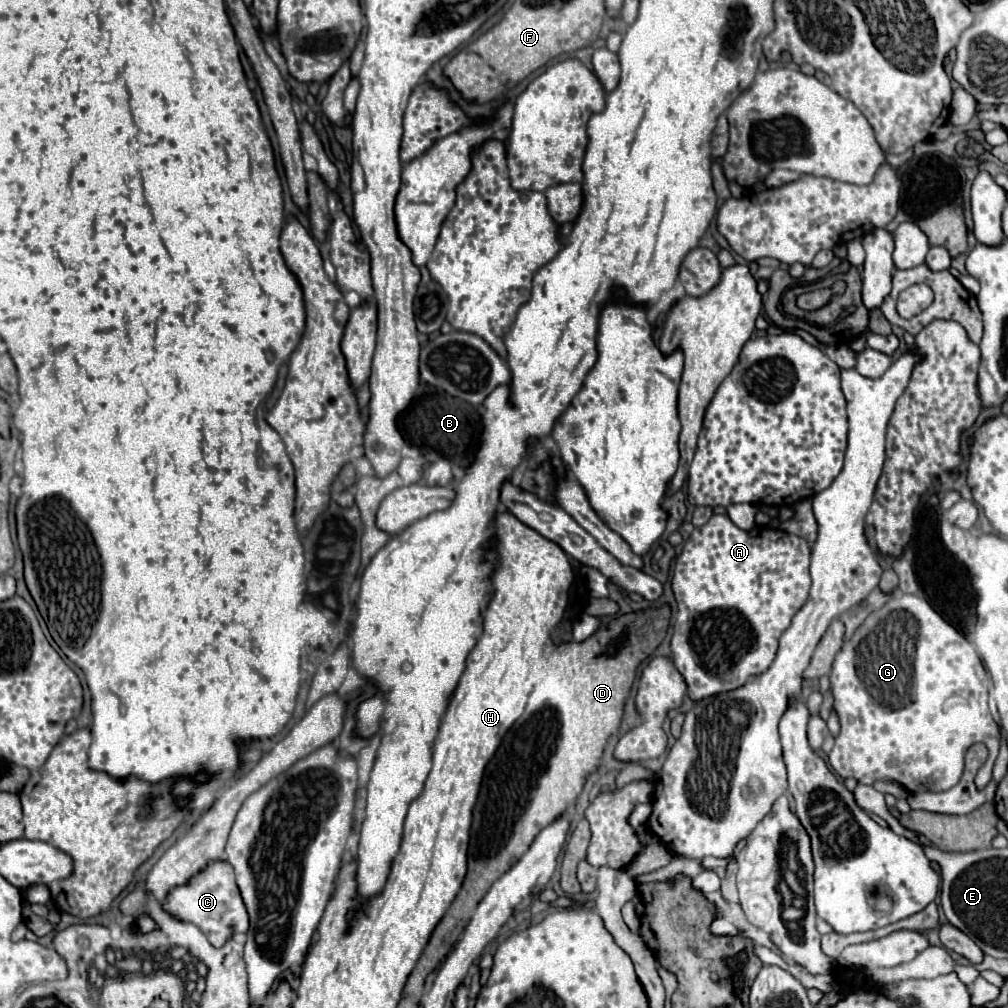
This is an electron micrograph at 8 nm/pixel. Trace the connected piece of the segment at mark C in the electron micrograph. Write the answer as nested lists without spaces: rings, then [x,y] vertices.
[[[225,861],[217,863],[217,873],[215,873],[215,869],[207,869],[197,877],[197,881],[191,881],[191,885],[173,889],[167,895],[163,909],[167,909],[167,913],[171,913],[173,917],[179,917],[181,921],[191,921],[191,923],[199,925],[199,929],[203,929],[203,933],[209,937],[211,945],[215,945],[215,947],[225,945],[225,941],[233,933],[237,933],[237,931],[245,933],[249,929],[249,915],[243,905],[239,887],[235,883],[233,867]]]

